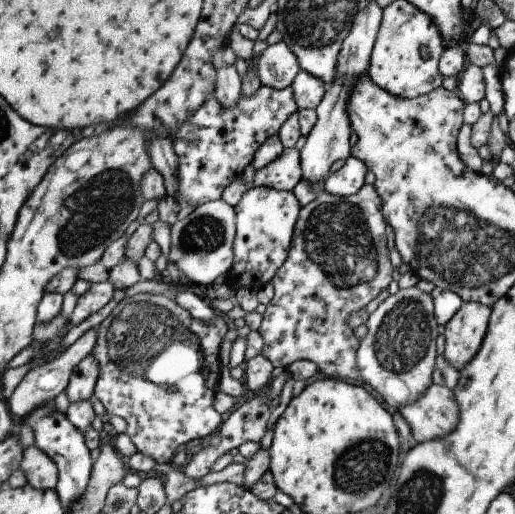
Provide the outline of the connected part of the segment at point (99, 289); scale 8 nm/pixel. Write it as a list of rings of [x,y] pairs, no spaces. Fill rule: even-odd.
[[[108,280],[92,283],[88,290],[77,297],[75,307],[70,310],[70,314],[67,314],[68,322],[76,325],[93,312],[100,310],[112,298],[114,290],[115,288]]]

